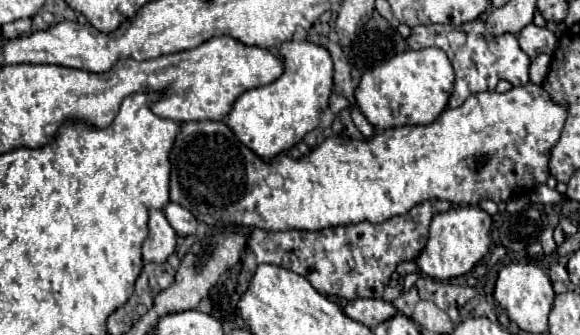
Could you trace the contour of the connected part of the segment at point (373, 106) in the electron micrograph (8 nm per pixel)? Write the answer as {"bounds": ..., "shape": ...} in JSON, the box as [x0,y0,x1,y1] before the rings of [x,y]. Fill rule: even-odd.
{"bounds":[356,48,454,128],"shape":[[[440,48],[406,50],[388,62],[366,72],[356,88],[356,102],[366,120],[378,128],[422,126],[434,122],[448,106],[454,88],[454,70],[448,56]]]}

